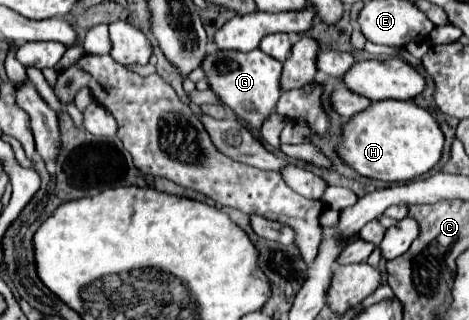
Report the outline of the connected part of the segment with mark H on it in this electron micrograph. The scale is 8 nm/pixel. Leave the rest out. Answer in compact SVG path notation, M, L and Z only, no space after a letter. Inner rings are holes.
M378 101L366 111L354 115L340 143L342 159L360 175L378 181L412 181L432 171L444 147L444 133L438 121L424 109L408 101Z

